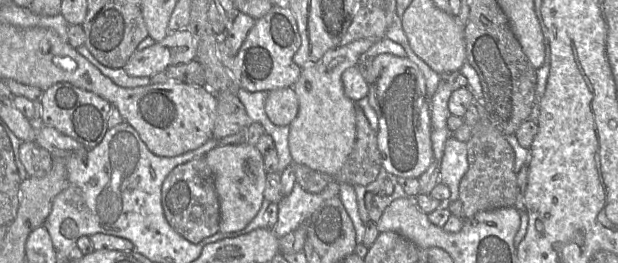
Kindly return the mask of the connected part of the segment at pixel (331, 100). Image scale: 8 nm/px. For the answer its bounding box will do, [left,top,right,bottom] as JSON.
[289,39,376,175]

